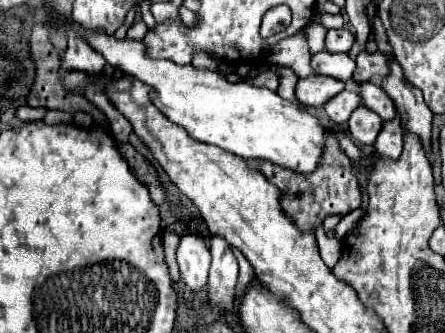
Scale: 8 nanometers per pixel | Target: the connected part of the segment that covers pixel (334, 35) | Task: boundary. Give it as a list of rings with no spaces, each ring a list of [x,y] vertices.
[[[331,29],[325,39],[325,49],[329,53],[347,53],[353,45],[355,37],[349,29]]]

